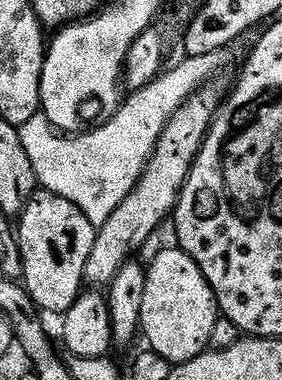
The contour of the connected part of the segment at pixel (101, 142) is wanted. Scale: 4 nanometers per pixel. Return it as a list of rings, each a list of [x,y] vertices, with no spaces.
[[[252,28],[241,33],[237,42],[225,49],[208,51],[208,55],[183,56],[182,61],[176,62],[171,69],[170,66],[163,68],[144,87],[129,90],[111,117],[81,133],[63,135],[40,111],[34,113],[27,122],[17,126],[17,131],[20,147],[24,147],[24,155],[28,155],[28,163],[32,163],[35,182],[41,188],[76,202],[83,200],[86,185],[98,185],[102,192],[99,203],[106,205],[107,210],[114,209],[138,182],[166,120],[197,89],[207,84],[221,65],[228,64],[233,57],[241,58],[257,41],[258,34],[259,30]]]

